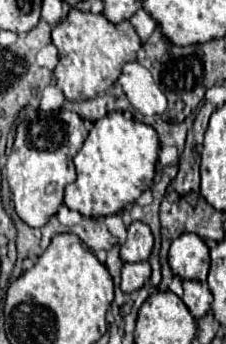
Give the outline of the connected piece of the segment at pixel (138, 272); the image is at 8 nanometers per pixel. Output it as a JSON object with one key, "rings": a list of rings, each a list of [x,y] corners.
{"rings":[[[138,262],[138,264],[124,264],[122,268],[122,292],[136,292],[144,286],[144,282],[150,278],[150,264]]]}

